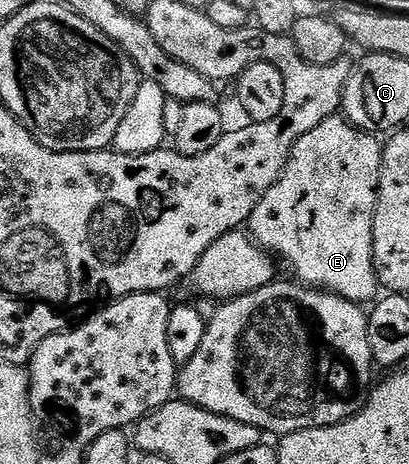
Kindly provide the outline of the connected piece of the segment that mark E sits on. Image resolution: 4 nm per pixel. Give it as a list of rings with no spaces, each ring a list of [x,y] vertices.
[[[340,115],[318,123],[314,131],[298,139],[292,154],[288,156],[282,175],[276,180],[274,187],[270,187],[266,195],[262,195],[258,207],[254,207],[254,211],[248,216],[247,232],[261,249],[275,255],[281,262],[284,260],[296,272],[297,282],[313,289],[322,289],[325,293],[336,293],[347,301],[371,302],[377,296],[376,289],[378,290],[372,228],[383,162],[384,150],[373,134],[356,129]]]

